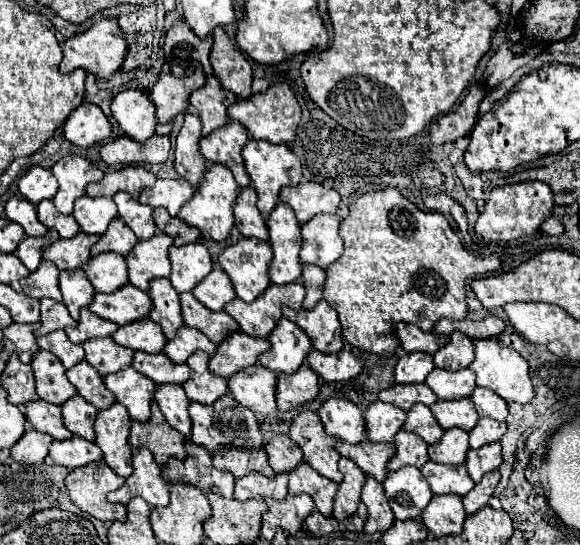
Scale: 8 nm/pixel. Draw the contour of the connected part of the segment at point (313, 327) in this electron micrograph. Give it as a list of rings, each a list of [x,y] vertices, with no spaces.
[[[322,299],[312,311],[300,309],[294,311],[290,307],[282,309],[284,317],[296,323],[304,329],[304,333],[310,337],[312,347],[320,353],[338,353],[342,349],[342,333],[340,333],[340,321],[336,311]]]

